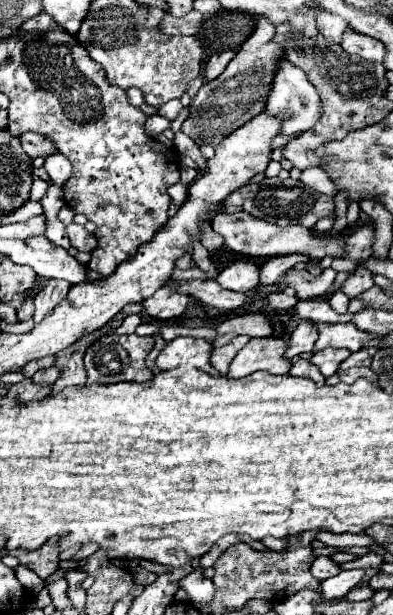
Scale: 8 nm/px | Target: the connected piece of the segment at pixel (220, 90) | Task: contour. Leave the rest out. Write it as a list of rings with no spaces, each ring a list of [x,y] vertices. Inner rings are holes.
[[[259,17],[255,33],[243,43],[243,47],[231,59],[227,69],[215,81],[207,81],[199,89],[199,93],[193,99],[193,113],[181,127],[181,131],[187,137],[191,137],[197,145],[217,147],[221,139],[231,135],[235,129],[239,129],[265,109],[277,63],[285,57],[283,49],[277,43],[273,43],[273,35],[275,27],[269,23],[269,19]]]

